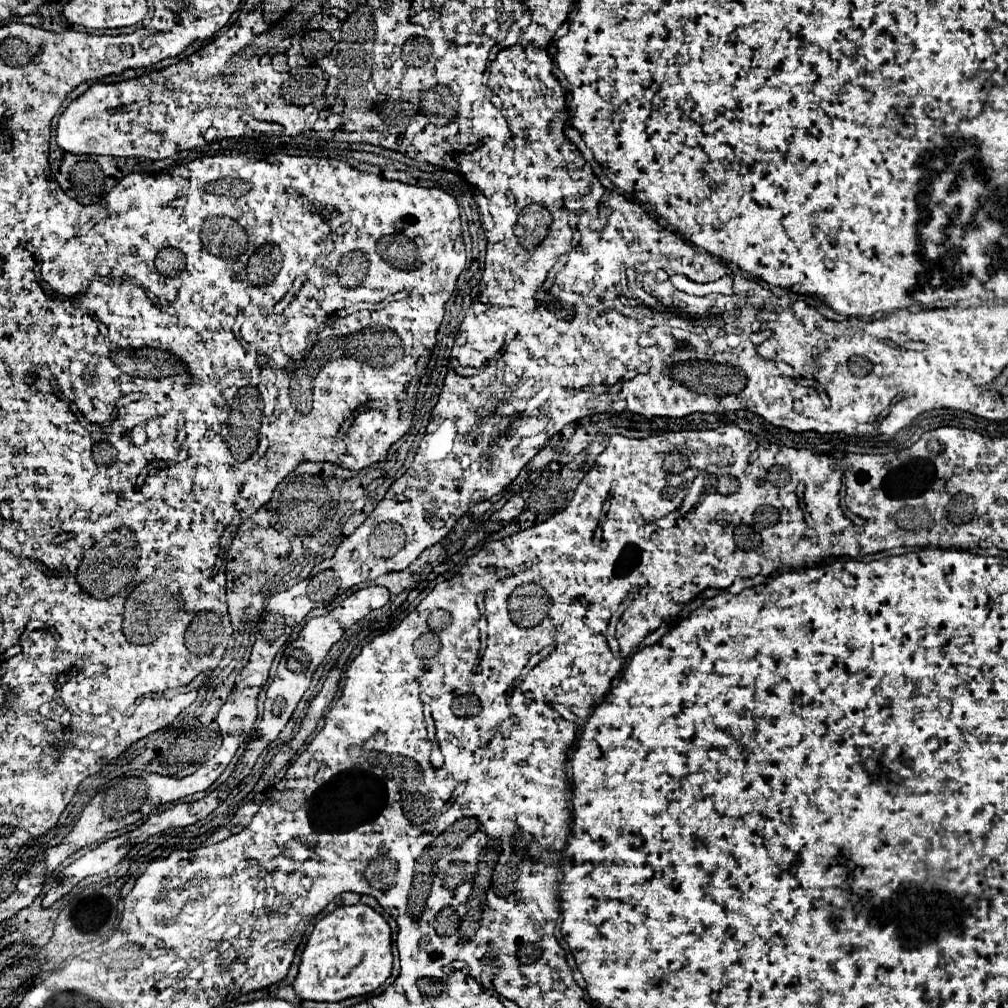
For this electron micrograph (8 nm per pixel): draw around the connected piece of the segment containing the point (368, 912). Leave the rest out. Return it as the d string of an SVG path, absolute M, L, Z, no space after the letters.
M369 905L339 907L333 913L325 915L315 925L301 957L299 975L295 979L295 993L301 999L311 999L311 1001L343 1001L347 997L367 995L387 981L387 977L391 975L391 965L393 965L391 929L389 923L383 919L383 915L371 909Z

